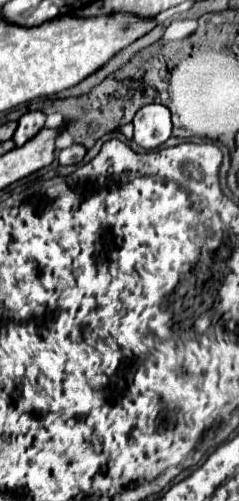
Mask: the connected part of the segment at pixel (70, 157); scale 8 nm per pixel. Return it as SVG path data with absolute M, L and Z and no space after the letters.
M73 143L71 147L67 147L67 149L61 151L61 155L59 155L59 163L61 163L61 165L75 165L75 163L81 163L83 157L85 157L85 153L87 153L85 145L81 145L81 143Z

